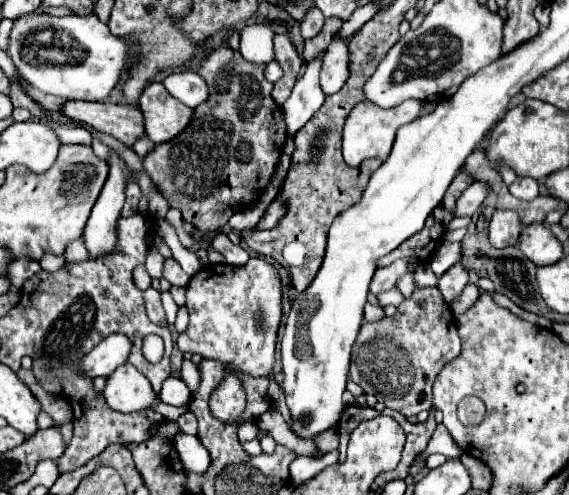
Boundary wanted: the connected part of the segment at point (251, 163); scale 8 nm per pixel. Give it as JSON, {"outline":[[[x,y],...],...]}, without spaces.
{"outline":[[[220,46],[200,66],[198,74],[208,84],[208,100],[194,108],[190,124],[174,136],[170,142],[156,144],[144,156],[144,172],[152,178],[158,192],[168,200],[170,208],[182,212],[182,218],[204,232],[216,232],[224,228],[228,218],[248,208],[264,192],[286,140],[284,116],[278,104],[272,100],[272,84],[264,78],[264,64],[254,64],[242,58],[240,52]]]}

